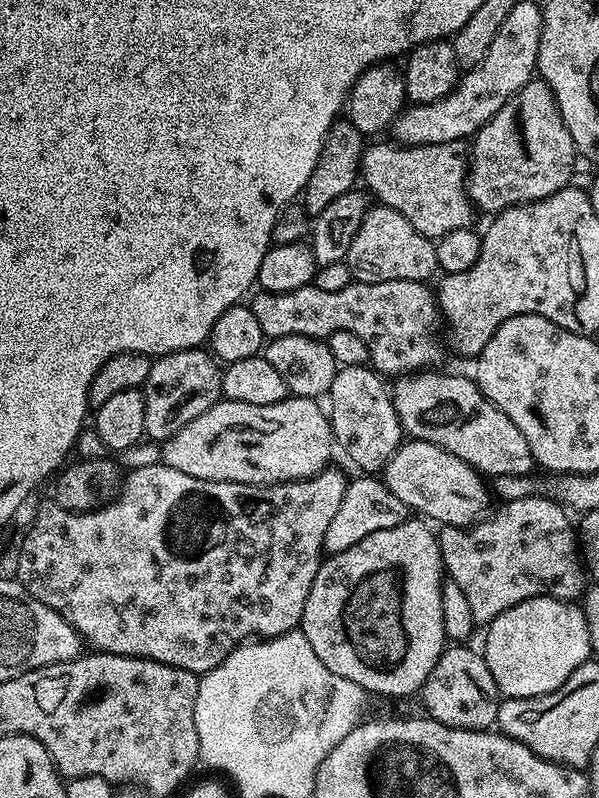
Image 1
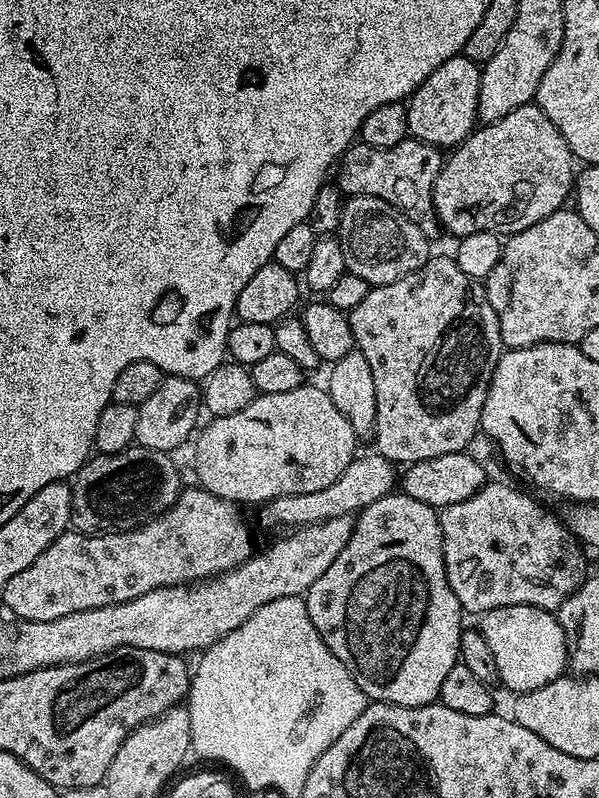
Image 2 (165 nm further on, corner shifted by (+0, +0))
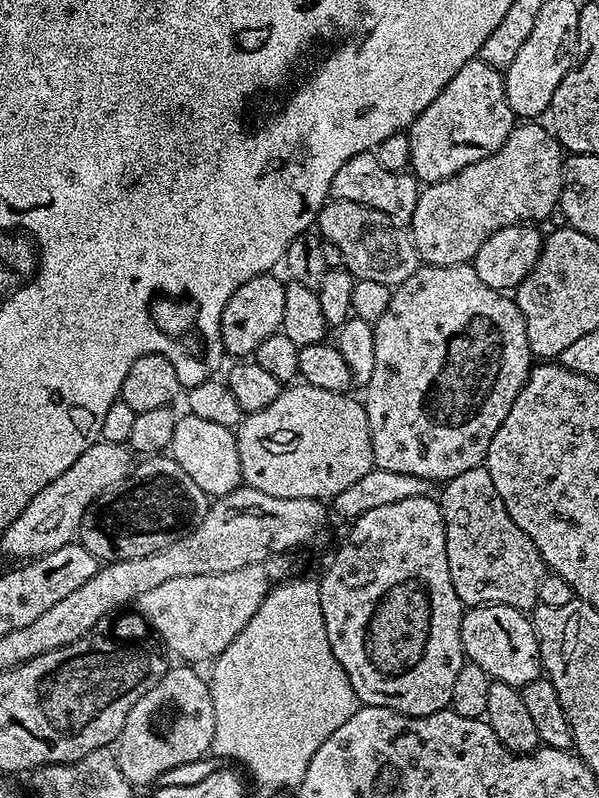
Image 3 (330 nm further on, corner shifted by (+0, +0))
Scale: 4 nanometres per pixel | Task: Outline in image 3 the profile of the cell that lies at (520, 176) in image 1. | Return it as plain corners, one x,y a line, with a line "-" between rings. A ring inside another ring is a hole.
520,122
494,154
458,170
458,174
450,178
427,185
420,193
418,206
414,206
410,225
412,241
421,261
446,267
475,261
482,242
486,242
490,233
515,224
540,222
536,220
546,219
552,211
555,213
564,185
565,159
564,149
545,125
543,128
540,122

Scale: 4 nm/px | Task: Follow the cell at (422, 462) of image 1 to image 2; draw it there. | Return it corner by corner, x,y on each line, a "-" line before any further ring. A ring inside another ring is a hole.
377,452
357,456
346,470
324,490
309,494
280,496
271,500
260,509
260,522
266,528
286,526
285,528
304,527
308,524
320,524
330,518
355,515
371,502
391,495
398,482
398,472
391,460

